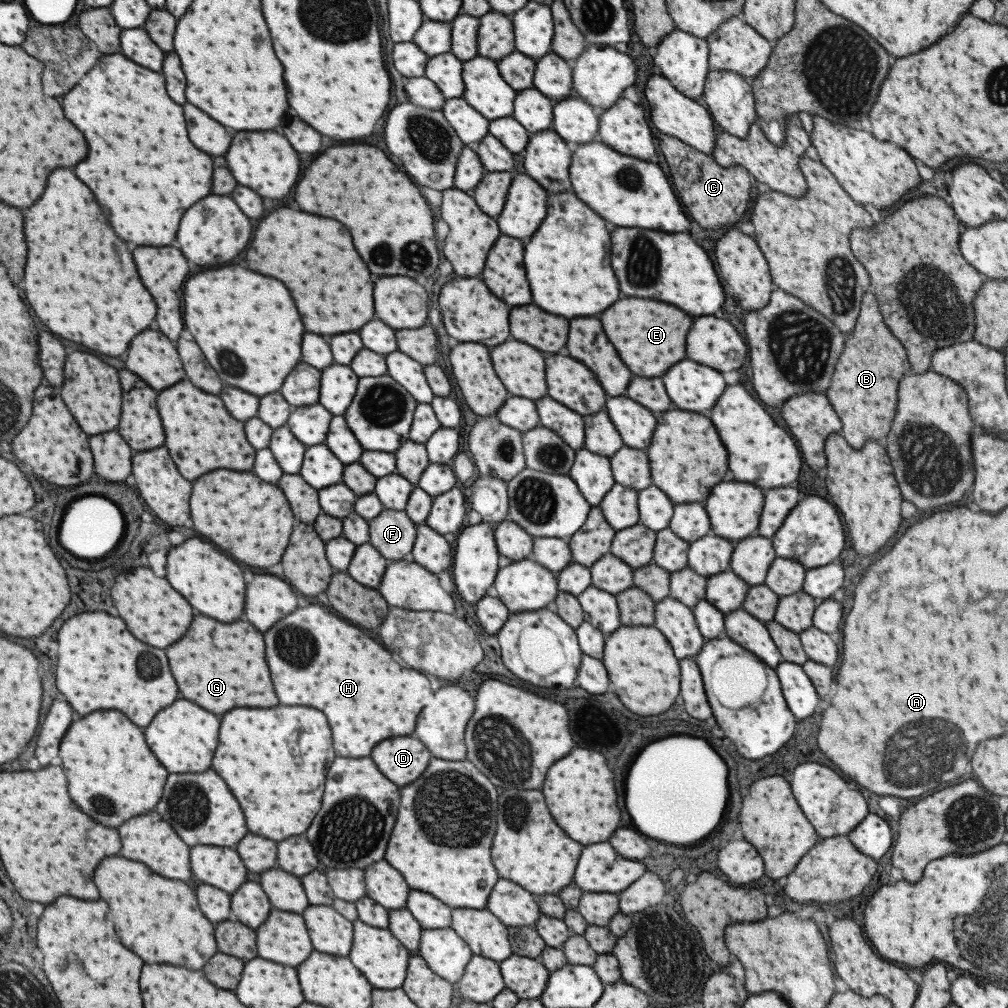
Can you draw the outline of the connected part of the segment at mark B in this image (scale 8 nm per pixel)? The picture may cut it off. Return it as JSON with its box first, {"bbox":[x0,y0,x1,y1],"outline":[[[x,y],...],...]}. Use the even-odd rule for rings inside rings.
{"bbox":[825,292,911,450],"outline":[[[865,292],[857,320],[853,330],[845,334],[844,347],[835,363],[829,390],[825,392],[835,415],[840,418],[839,433],[850,448],[859,450],[866,440],[882,443],[895,414],[897,385],[906,372],[911,370],[903,345],[883,322],[875,296]]]}

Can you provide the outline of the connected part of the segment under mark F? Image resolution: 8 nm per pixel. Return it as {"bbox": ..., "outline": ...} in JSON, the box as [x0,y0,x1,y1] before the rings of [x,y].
{"bbox":[368,509,416,561],"outline":[[[383,509],[368,521],[368,543],[387,560],[401,561],[412,552],[416,537],[416,525],[398,510]]]}

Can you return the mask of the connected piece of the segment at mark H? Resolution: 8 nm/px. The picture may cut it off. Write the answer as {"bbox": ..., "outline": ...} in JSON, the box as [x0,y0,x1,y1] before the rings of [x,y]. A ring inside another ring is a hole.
{"bbox":[265,606,433,758],"outline":[[[321,606],[297,608],[277,624],[273,624],[265,634],[265,660],[271,672],[271,682],[279,704],[285,706],[313,706],[321,710],[329,722],[333,748],[337,756],[343,758],[361,758],[369,756],[375,742],[381,742],[389,736],[405,736],[413,732],[415,718],[425,706],[425,700],[433,696],[429,682],[423,674],[415,670],[401,668],[391,660],[389,652],[383,650],[377,642],[365,636],[361,630],[345,624],[337,616],[325,612]]]}

